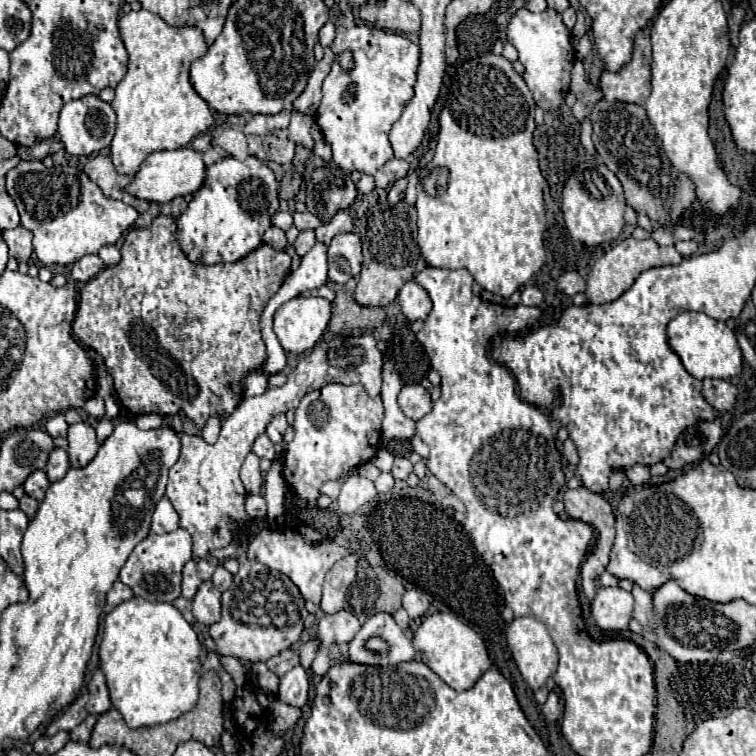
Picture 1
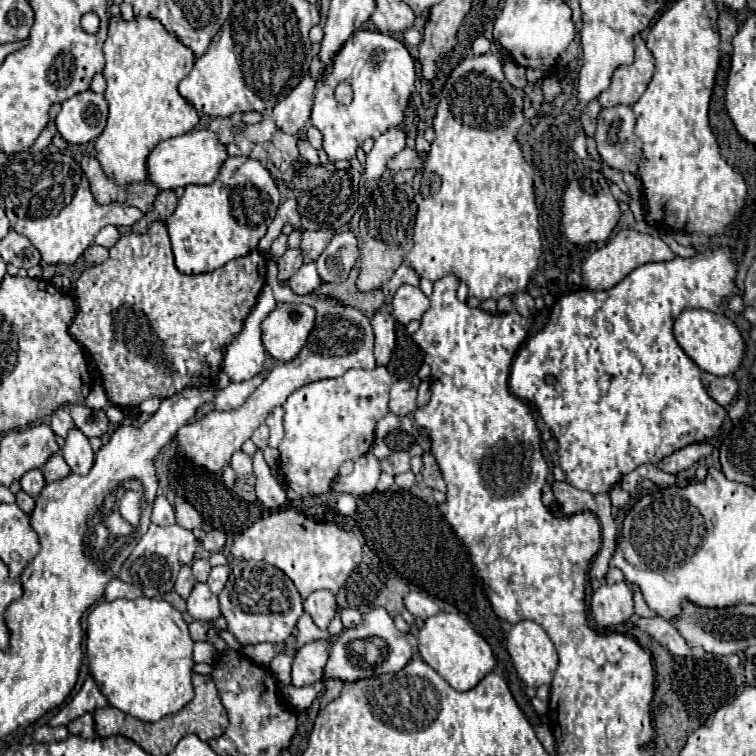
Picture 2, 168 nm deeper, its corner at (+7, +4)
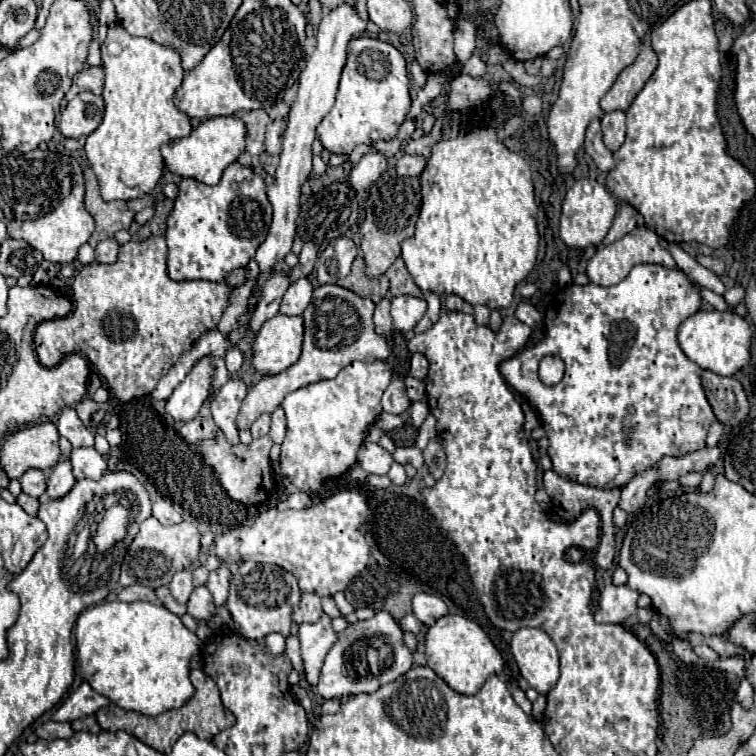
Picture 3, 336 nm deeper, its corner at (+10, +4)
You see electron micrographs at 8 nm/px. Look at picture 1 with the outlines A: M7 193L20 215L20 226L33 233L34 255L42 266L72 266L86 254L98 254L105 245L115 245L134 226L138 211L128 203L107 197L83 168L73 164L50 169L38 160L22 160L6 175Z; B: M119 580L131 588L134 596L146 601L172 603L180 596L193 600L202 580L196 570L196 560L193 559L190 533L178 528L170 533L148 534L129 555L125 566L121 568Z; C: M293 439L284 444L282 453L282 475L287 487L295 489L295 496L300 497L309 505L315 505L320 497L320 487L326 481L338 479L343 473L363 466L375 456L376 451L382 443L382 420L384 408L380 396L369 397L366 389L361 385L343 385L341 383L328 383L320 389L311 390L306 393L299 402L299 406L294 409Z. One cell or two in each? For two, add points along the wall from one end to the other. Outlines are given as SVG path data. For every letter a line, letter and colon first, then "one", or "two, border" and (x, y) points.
A: one
B: two, border (192, 559), (181, 569), (182, 595)
C: one

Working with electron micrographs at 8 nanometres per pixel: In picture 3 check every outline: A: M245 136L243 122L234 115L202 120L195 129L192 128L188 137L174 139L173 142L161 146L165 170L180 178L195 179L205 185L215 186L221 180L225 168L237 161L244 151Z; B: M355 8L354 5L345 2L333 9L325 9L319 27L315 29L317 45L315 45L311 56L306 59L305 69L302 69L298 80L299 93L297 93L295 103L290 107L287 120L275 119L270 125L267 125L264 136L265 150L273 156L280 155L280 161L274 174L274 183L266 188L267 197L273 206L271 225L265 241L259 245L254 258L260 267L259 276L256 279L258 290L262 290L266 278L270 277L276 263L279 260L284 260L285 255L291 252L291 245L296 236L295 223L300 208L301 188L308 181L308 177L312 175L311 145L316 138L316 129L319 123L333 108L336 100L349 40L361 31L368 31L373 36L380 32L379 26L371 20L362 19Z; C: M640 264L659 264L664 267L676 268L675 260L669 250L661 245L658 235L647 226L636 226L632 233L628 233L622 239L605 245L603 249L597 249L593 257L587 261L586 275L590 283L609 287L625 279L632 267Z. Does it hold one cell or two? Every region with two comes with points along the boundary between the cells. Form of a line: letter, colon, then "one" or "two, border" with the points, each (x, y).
A: one
B: two, border (287, 119), (282, 137), (279, 154)
C: one

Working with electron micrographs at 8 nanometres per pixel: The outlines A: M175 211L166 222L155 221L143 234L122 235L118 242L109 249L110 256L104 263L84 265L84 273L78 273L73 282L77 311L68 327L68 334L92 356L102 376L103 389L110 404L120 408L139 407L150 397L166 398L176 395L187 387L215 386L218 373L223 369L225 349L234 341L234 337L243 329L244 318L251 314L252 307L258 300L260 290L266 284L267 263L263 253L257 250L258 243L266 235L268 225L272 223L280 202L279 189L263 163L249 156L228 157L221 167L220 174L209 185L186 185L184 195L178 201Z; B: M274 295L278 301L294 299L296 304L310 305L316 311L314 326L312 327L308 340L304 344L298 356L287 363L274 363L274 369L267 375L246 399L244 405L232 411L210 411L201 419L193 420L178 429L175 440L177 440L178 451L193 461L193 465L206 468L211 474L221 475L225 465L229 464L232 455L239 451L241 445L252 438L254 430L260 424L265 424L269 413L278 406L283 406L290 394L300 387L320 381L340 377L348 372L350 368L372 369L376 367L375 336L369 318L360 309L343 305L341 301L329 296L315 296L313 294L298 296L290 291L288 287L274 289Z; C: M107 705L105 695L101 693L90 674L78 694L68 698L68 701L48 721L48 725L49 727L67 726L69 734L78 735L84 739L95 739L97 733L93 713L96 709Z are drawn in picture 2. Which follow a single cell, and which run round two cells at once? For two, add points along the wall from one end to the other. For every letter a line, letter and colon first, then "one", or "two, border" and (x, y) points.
A: two, border (165, 222), (175, 266), (186, 274), (197, 274), (213, 270), (237, 256), (257, 250)
B: one
C: two, border (92, 714), (89, 712), (81, 714), (66, 725)

